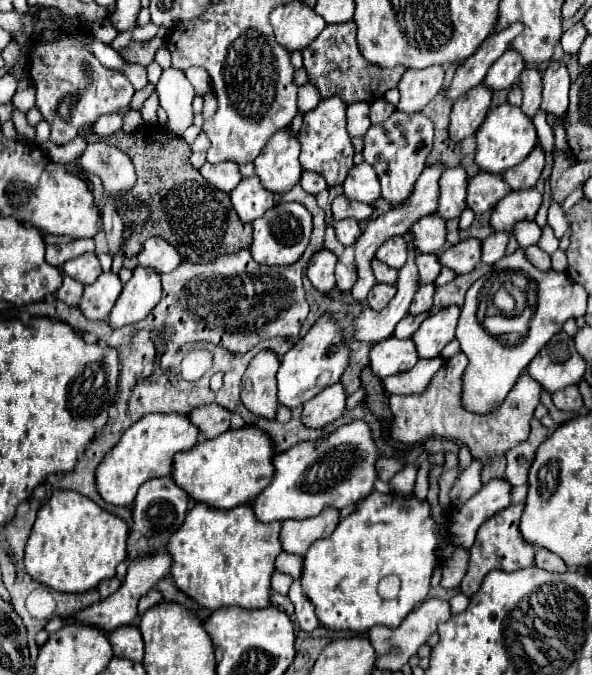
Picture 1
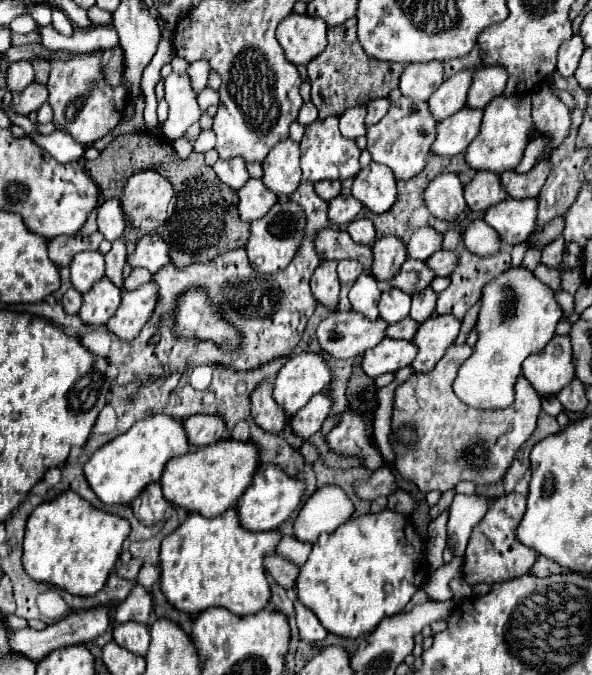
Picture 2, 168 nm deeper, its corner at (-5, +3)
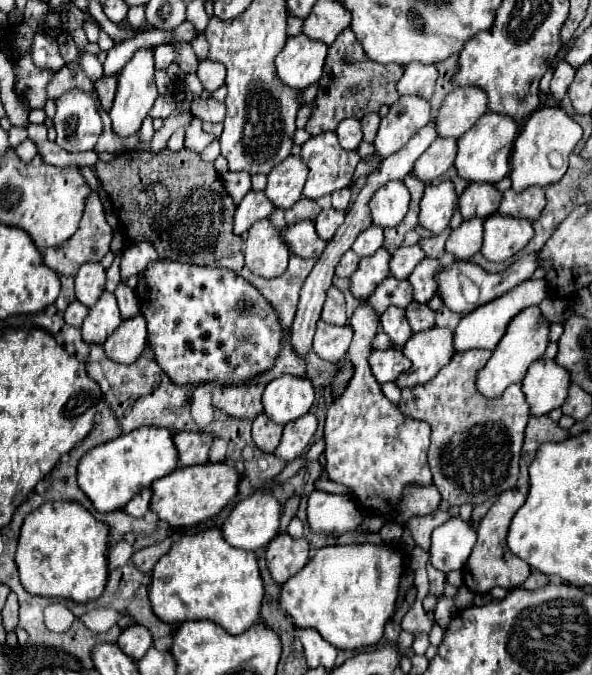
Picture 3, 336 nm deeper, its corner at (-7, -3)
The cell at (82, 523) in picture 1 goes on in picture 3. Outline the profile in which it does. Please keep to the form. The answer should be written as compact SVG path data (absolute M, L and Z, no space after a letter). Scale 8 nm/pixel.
M46 502L24 518L16 566L26 592L46 598L66 598L74 602L90 602L104 592L108 580L106 568L106 536L108 526L98 522L78 502Z

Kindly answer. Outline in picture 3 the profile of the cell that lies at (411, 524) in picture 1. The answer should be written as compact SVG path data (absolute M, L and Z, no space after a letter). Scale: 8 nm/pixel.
M354 544L354 546L320 548L298 574L294 574L282 584L280 606L292 618L294 626L318 630L324 636L324 640L336 646L338 650L356 650L356 648L374 646L382 638L386 620L394 614L394 606L398 598L398 582L402 574L402 560L404 554L396 552L390 546Z

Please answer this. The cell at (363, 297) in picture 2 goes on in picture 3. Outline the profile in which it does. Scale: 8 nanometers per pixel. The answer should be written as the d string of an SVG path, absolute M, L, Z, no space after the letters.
M360 302L350 326L354 338L348 350L348 358L354 364L354 376L348 382L344 394L332 402L326 414L326 474L332 482L346 486L358 506L366 512L378 512L378 516L394 518L398 514L398 504L404 496L406 486L430 486L432 474L426 462L426 452L430 446L430 426L422 420L406 418L396 404L392 404L384 394L380 384L370 372L368 356L372 352L370 342L378 332L380 320L374 310Z

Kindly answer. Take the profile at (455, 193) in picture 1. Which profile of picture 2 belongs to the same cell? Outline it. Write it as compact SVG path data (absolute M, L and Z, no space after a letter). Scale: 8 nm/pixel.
M444 172L436 176L430 186L424 192L424 202L434 218L440 220L456 220L462 210L466 208L464 196L462 196L464 184L460 182L458 174Z

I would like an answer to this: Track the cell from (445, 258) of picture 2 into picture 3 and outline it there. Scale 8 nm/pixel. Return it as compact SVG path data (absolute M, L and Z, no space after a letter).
M424 258L408 276L408 282L414 292L414 300L420 304L426 304L436 294L436 280L434 274L440 270L440 260Z

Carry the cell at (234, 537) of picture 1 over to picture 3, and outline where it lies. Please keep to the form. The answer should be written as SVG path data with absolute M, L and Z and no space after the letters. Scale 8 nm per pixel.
M220 528L186 534L156 562L148 586L150 610L168 624L186 620L210 620L230 634L242 634L260 620L264 596L254 552L230 548Z

